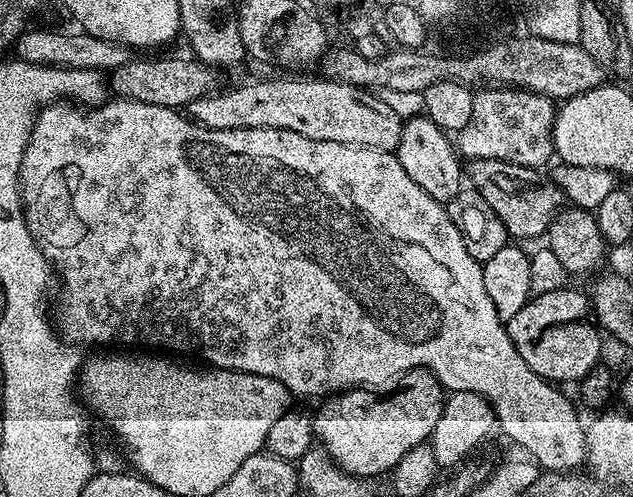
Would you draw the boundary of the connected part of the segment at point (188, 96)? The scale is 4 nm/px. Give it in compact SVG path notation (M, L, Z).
M161 56L158 60L132 58L125 65L112 70L112 91L127 100L147 102L151 106L184 109L192 100L203 100L218 87L218 73L214 69L196 58L188 59L184 60L181 56Z

